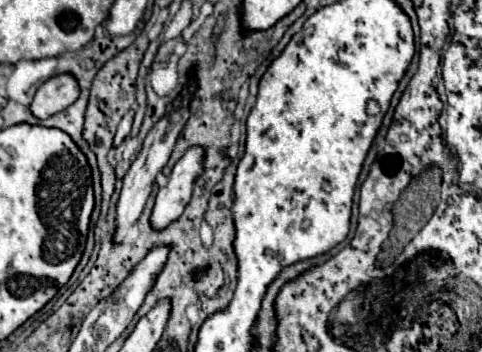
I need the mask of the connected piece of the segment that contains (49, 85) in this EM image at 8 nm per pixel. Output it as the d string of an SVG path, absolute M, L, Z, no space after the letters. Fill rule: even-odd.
M58 74L38 88L30 110L38 120L46 120L68 108L78 98L78 94L78 82L70 74Z

